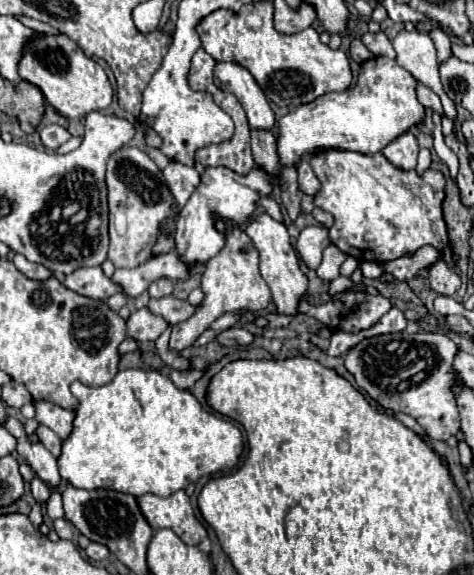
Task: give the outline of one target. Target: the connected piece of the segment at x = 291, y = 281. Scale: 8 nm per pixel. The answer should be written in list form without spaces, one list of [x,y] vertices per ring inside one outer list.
[[[262,212],[258,218],[248,222],[248,226],[244,230],[246,230],[246,234],[250,236],[250,240],[254,242],[256,250],[260,254],[260,274],[272,290],[272,298],[274,298],[274,304],[276,304],[278,312],[294,314],[296,306],[298,306],[298,300],[306,292],[308,278],[300,270],[298,256],[296,256],[296,252],[290,244],[290,236],[288,236],[286,226],[278,220],[274,220],[270,214]]]

